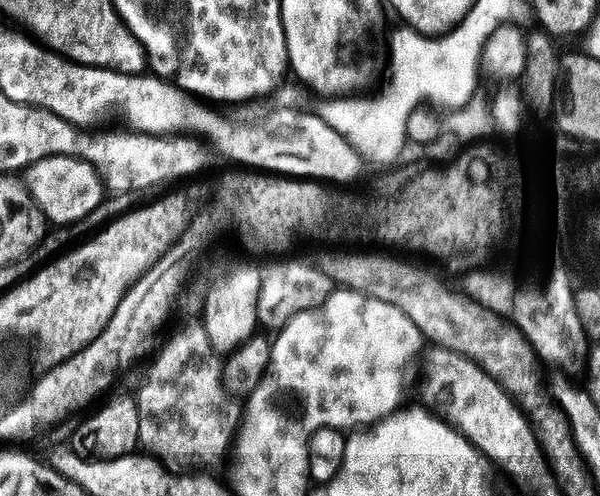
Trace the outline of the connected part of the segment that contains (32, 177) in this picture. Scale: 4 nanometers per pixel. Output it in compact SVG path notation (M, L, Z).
M49 156L32 162L25 170L27 189L39 205L39 211L48 223L63 226L66 222L77 222L91 214L105 195L105 187L99 180L99 173L85 160L69 156Z

